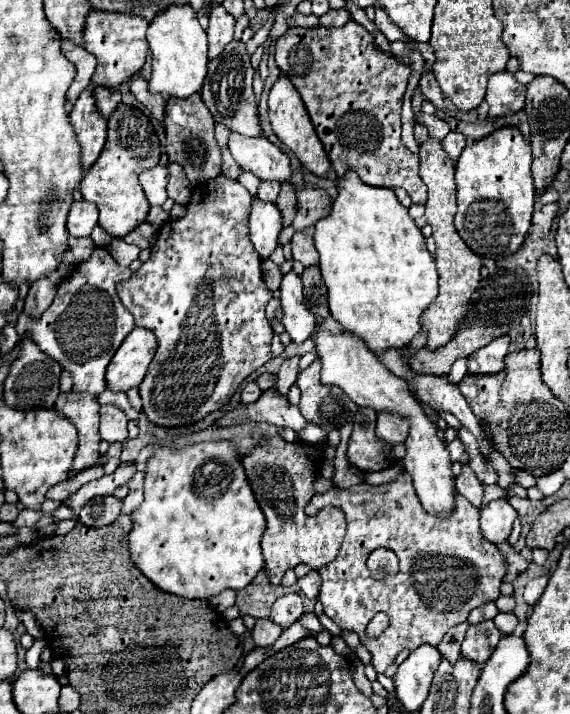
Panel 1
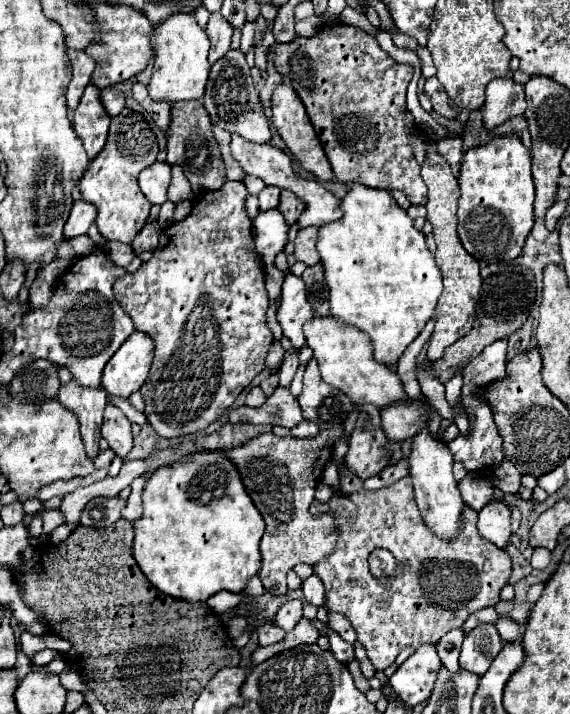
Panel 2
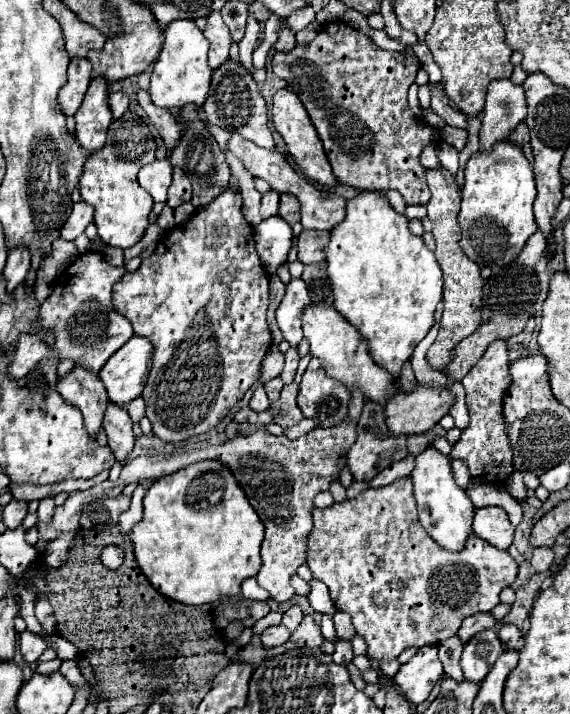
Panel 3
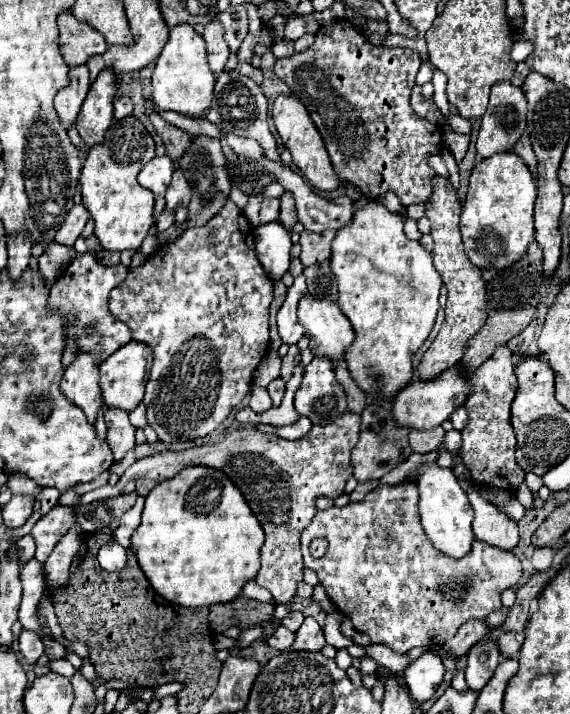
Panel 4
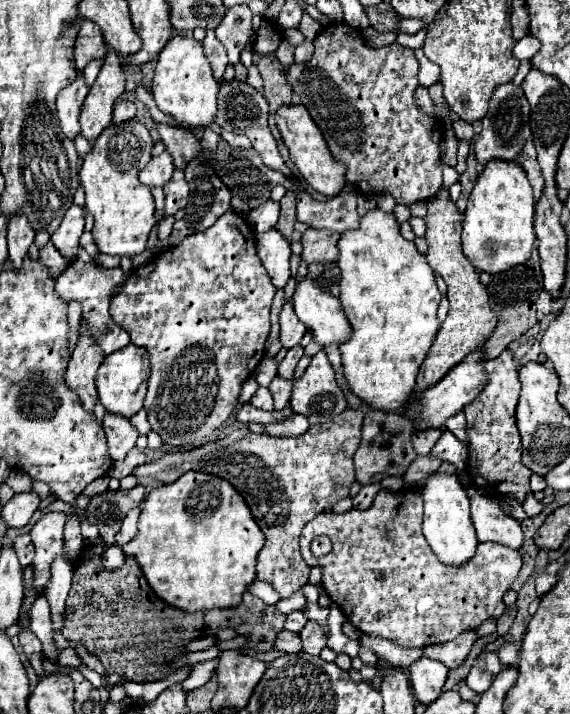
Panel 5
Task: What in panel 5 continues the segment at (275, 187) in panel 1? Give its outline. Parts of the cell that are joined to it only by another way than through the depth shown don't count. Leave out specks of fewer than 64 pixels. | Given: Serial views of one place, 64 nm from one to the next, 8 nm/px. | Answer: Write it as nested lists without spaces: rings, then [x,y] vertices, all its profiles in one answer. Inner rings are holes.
[[[266,200],[266,202],[262,202],[258,208],[250,210],[248,216],[246,216],[246,220],[248,220],[248,224],[254,228],[254,232],[264,232],[264,230],[270,230],[270,228],[276,226],[278,214],[280,214],[278,202]]]

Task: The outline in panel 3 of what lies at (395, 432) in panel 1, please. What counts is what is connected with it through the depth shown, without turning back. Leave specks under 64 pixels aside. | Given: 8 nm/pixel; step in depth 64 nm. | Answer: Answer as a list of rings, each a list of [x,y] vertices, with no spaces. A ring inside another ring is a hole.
[[[418,386],[418,388],[416,388],[414,392],[410,392],[410,394],[400,390],[396,396],[392,396],[392,398],[386,402],[386,408],[384,408],[388,430],[390,430],[392,434],[404,434],[404,436],[424,434],[424,432],[428,432],[432,426],[436,426],[444,414],[448,414],[452,402],[454,402],[454,396],[448,392],[448,388],[438,390],[438,388]]]

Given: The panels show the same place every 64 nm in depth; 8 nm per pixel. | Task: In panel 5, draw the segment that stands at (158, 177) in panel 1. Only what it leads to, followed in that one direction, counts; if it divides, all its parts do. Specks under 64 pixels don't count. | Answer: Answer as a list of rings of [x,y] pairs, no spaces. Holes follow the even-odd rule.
[[[162,152],[160,156],[154,156],[148,162],[148,166],[140,172],[140,182],[148,188],[162,188],[172,178],[172,172],[174,172],[172,156],[168,152]]]

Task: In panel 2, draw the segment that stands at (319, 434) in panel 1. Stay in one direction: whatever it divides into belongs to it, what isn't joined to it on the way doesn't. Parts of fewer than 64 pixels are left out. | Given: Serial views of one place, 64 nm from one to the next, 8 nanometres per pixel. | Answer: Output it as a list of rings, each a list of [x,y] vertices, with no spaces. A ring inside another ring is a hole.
[[[304,420],[296,428],[292,428],[292,436],[296,436],[296,438],[316,438],[318,434],[320,434],[320,426],[316,426],[314,422],[308,422],[308,420]]]

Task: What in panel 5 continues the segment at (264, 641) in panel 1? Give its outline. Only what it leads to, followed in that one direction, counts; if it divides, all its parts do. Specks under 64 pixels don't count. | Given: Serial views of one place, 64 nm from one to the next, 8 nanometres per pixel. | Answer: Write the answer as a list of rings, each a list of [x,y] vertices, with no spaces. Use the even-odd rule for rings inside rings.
[[[282,630],[280,636],[276,636],[276,644],[274,644],[276,650],[280,652],[300,652],[300,636],[298,634],[292,634],[288,630]]]

